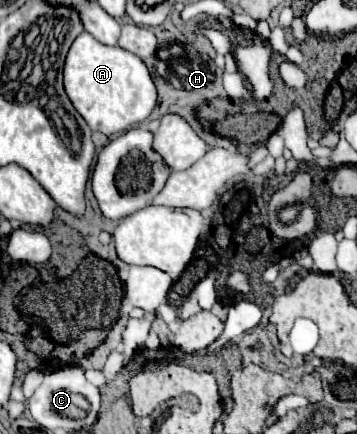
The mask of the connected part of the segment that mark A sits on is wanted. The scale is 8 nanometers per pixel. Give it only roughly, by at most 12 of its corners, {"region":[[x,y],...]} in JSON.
{"region":[[81,32],[65,92],[91,130],[143,122],[157,90],[141,58]]}

